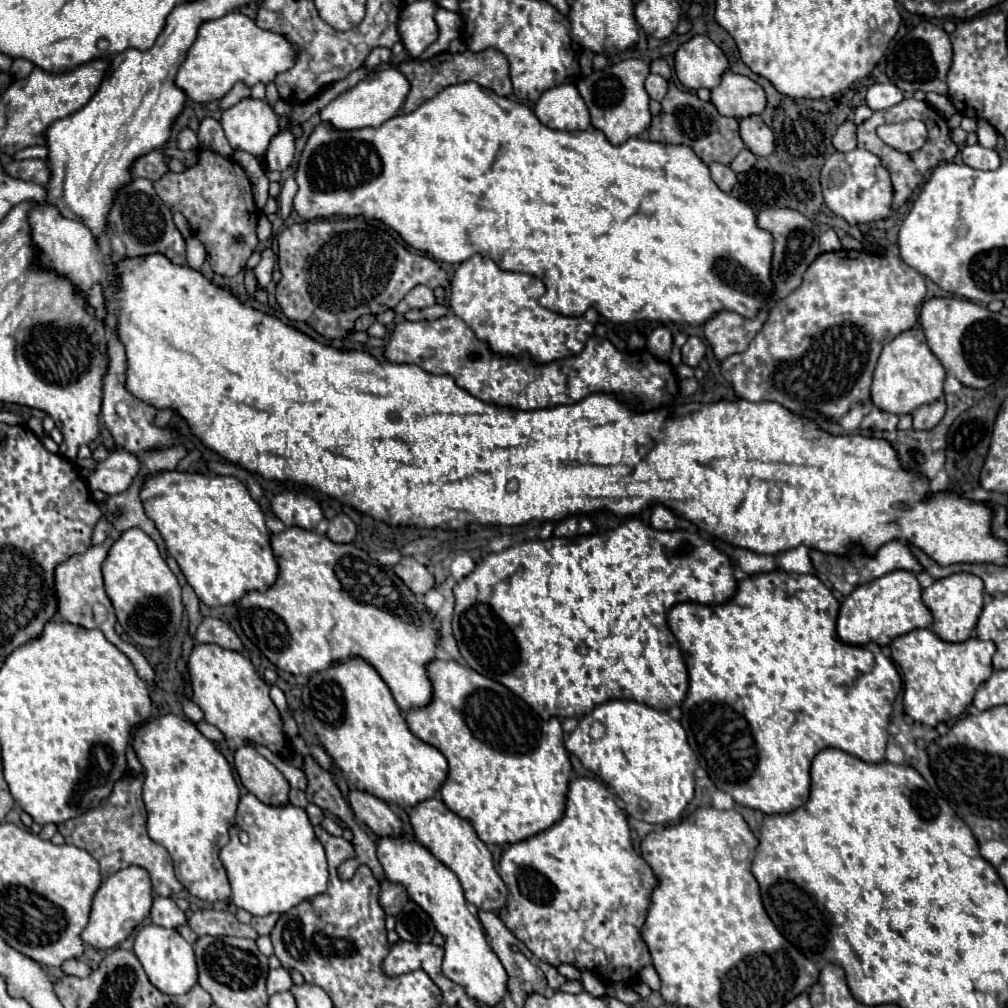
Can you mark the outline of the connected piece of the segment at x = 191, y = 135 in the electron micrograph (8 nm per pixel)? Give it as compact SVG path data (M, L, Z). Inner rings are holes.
M184 129L184 131L178 135L178 149L182 149L182 151L198 149L196 133L194 133L194 131L190 131L190 129Z

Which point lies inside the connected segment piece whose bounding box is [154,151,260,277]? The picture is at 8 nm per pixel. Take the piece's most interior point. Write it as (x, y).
(215, 196)

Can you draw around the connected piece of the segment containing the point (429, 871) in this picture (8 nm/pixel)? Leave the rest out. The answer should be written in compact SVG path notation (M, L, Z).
M380 837L378 859L386 871L386 877L394 883L402 883L412 901L418 903L430 915L438 933L442 933L444 937L442 973L450 981L464 987L468 997L482 1001L488 1007L500 1005L508 993L508 973L502 967L498 955L488 945L480 919L468 911L458 877L444 863L440 863L426 847L408 837L400 839Z

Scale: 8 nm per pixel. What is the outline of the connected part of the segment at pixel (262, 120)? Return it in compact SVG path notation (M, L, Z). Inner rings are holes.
M242 99L222 113L222 129L232 149L264 157L272 137L278 135L278 117L266 101Z

